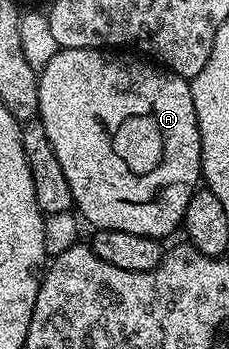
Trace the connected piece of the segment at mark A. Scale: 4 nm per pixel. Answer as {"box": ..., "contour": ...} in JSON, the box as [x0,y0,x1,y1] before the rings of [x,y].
{"box":[37,48,202,238],"contour":[[[63,48],[54,54],[44,68],[40,69],[37,78],[39,90],[39,118],[47,130],[47,138],[51,138],[51,150],[55,150],[55,158],[59,158],[59,166],[63,166],[63,175],[67,177],[67,186],[71,186],[73,207],[80,219],[93,224],[94,229],[127,230],[127,234],[143,234],[154,238],[166,238],[173,231],[182,227],[187,210],[187,202],[191,202],[193,193],[202,183],[201,174],[201,135],[199,122],[195,114],[195,102],[189,89],[190,81],[179,78],[168,70],[159,70],[153,62],[141,60],[108,60],[104,51],[96,48]]]}

